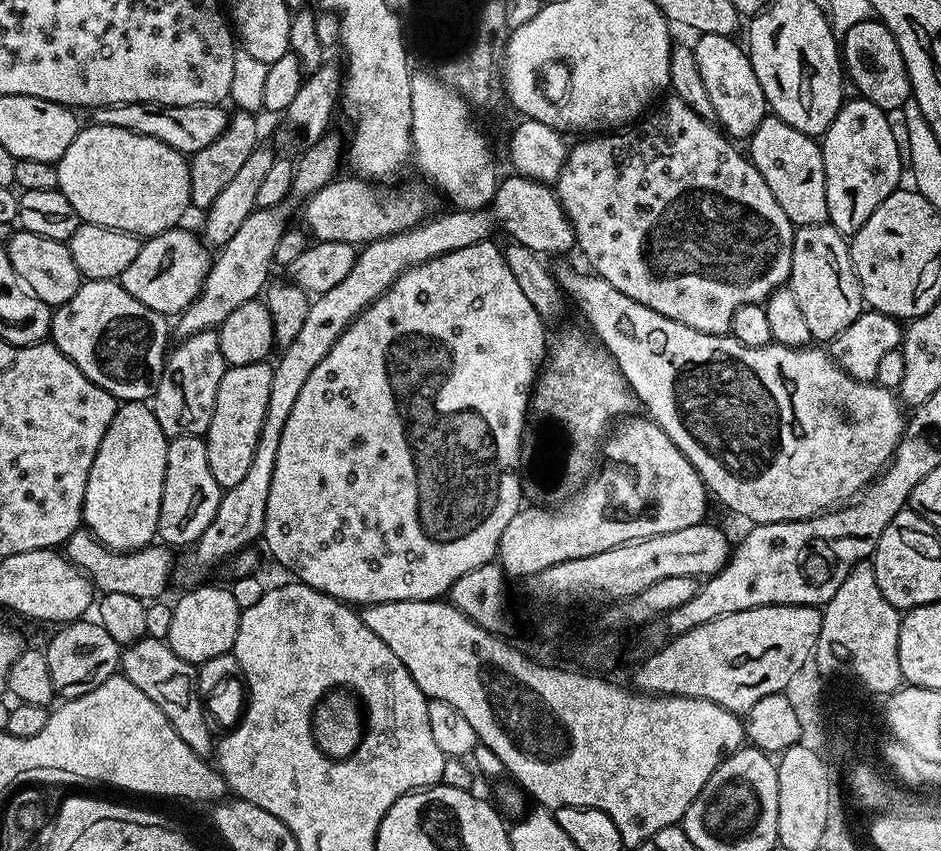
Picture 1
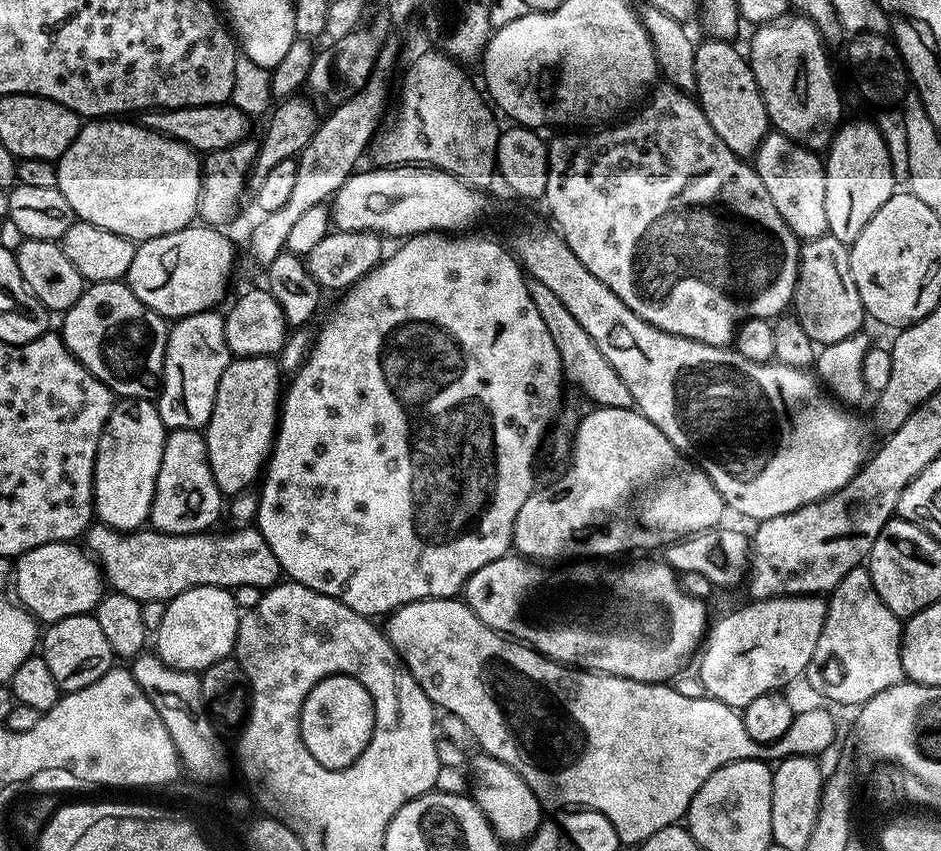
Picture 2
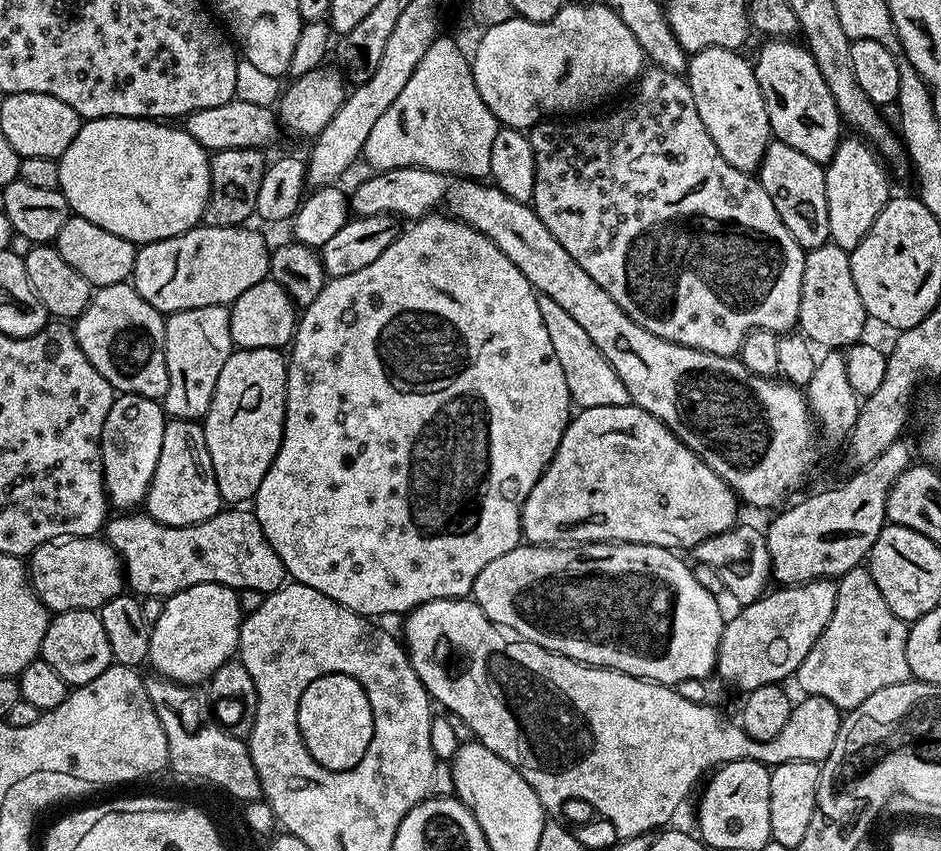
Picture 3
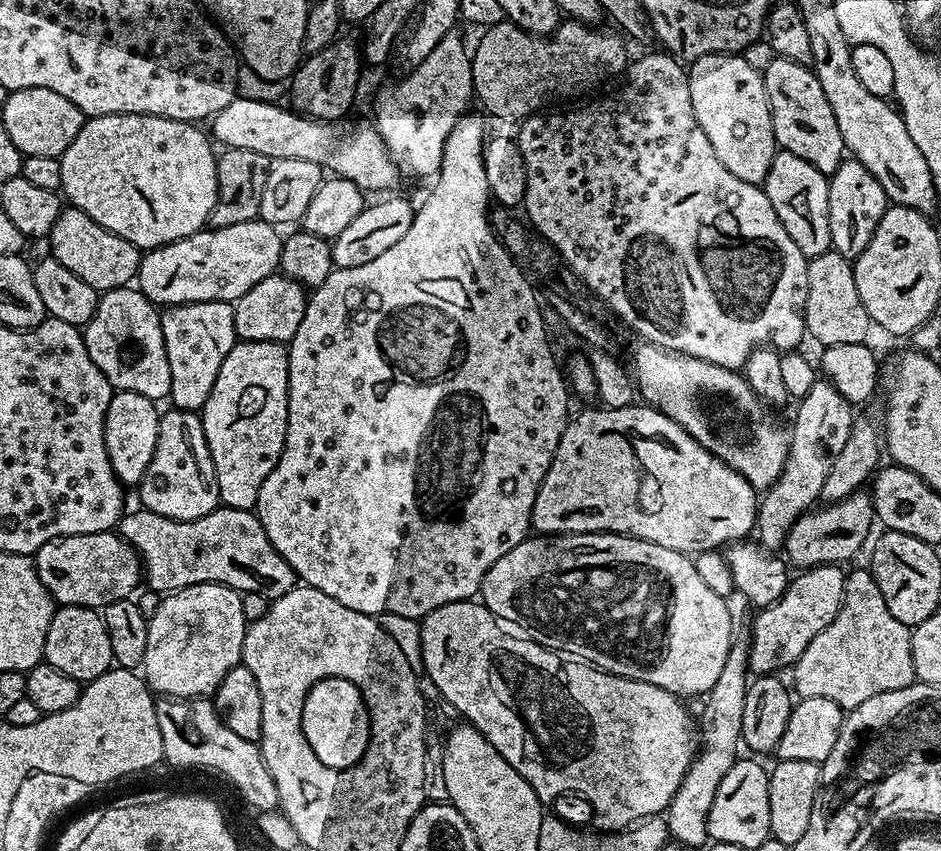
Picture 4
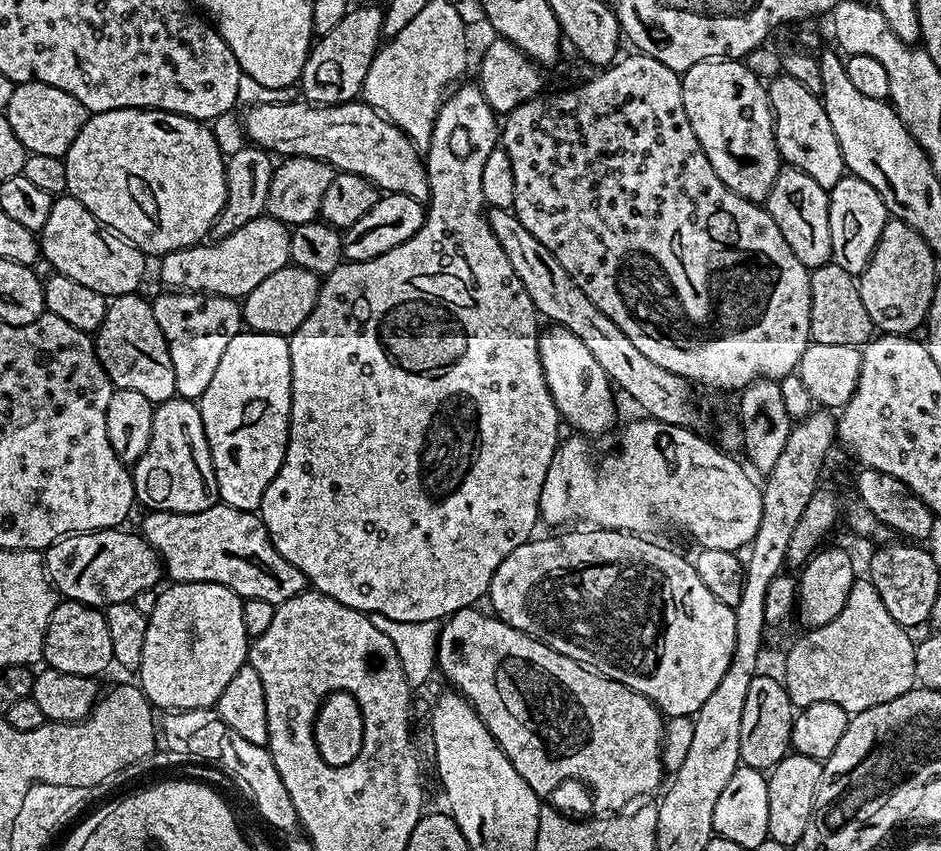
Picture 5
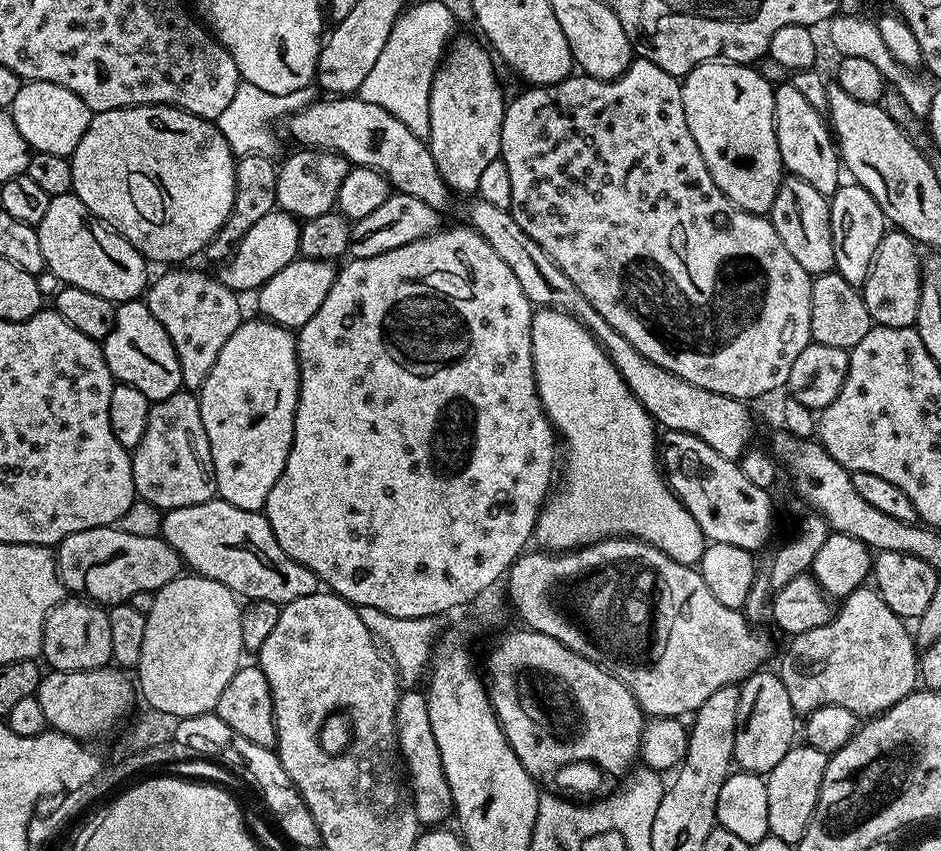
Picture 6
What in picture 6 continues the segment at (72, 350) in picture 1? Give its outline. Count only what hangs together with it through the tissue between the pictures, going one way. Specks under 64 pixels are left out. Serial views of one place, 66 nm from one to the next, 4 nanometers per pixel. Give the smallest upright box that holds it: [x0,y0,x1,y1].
[102,299,184,402]

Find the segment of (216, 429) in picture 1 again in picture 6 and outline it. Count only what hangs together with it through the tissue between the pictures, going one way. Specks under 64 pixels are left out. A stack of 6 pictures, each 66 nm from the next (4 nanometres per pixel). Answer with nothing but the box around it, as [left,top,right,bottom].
[198,318,300,512]

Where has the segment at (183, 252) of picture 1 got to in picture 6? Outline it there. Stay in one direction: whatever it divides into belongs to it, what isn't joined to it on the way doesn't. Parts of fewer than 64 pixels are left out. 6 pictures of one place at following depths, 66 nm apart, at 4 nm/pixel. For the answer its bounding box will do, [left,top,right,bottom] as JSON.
[218,210,301,293]

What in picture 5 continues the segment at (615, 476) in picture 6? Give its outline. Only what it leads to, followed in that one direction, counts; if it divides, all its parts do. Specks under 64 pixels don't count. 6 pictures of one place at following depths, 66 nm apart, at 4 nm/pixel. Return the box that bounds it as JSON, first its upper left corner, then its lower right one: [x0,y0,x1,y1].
[540,326,616,434]

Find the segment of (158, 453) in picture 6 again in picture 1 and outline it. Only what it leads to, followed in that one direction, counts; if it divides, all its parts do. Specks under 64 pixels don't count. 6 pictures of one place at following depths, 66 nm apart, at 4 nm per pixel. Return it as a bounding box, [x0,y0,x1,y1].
[158,436,222,546]

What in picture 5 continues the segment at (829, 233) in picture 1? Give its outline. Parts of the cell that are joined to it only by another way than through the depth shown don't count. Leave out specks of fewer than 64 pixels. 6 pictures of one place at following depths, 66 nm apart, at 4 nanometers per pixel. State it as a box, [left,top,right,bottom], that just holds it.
[810,262,874,346]

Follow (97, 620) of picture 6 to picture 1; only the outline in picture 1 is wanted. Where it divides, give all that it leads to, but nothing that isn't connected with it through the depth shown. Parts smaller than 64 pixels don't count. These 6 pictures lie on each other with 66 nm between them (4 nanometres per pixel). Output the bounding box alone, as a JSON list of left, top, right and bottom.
[43,619,122,701]

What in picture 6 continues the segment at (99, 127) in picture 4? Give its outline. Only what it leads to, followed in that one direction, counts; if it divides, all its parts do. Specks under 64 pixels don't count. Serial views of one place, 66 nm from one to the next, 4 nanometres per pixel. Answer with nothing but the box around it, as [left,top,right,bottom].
[72,104,237,266]

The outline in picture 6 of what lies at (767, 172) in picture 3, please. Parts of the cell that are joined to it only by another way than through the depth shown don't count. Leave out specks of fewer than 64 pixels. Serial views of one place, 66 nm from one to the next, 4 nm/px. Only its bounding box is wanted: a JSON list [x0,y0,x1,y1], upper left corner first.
[770,176,836,278]

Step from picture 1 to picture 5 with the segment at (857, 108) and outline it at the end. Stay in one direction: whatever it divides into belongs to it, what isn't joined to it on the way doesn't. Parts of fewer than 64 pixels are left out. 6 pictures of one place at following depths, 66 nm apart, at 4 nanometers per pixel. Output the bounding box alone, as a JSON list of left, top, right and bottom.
[828,174,890,277]

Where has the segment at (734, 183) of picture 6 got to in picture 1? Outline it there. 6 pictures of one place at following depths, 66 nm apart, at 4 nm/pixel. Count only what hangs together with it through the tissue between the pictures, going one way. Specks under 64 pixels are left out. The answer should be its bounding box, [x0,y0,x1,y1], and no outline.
[694,32,770,141]

